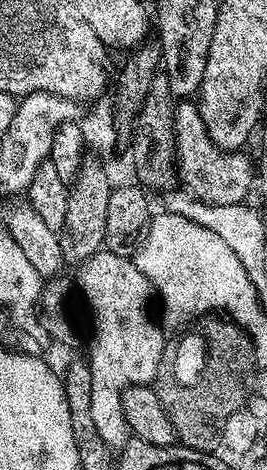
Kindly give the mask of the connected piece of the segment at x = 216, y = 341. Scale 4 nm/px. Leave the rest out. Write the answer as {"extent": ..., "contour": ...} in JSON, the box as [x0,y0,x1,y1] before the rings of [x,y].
{"extent":[154,314,250,454],"contour":[[[212,314],[201,319],[193,332],[188,332],[176,344],[176,353],[167,357],[166,363],[158,373],[154,387],[160,395],[162,406],[176,431],[176,439],[183,447],[193,448],[209,454],[217,451],[222,444],[222,430],[226,430],[226,421],[230,414],[241,411],[244,404],[244,380],[240,377],[240,364],[236,361],[239,352],[248,352],[250,341],[243,328],[234,321]]]}

